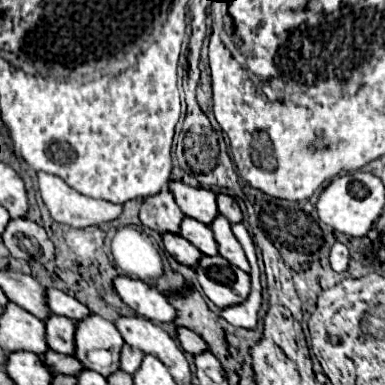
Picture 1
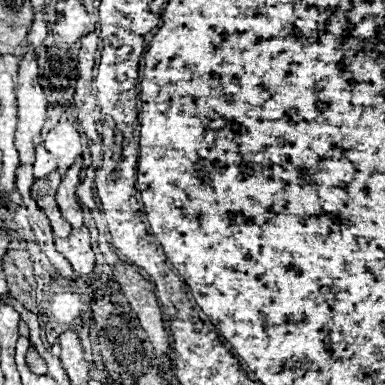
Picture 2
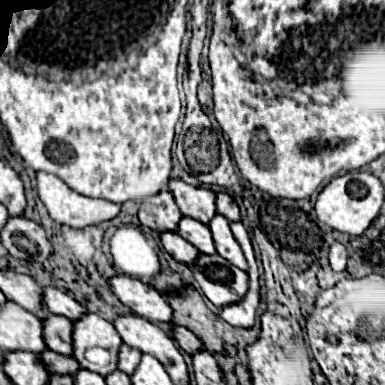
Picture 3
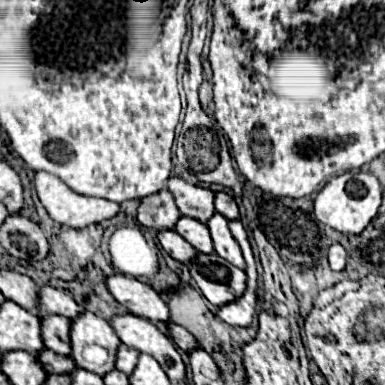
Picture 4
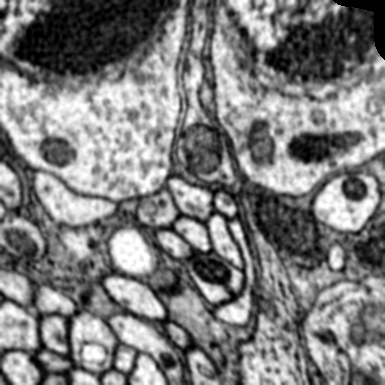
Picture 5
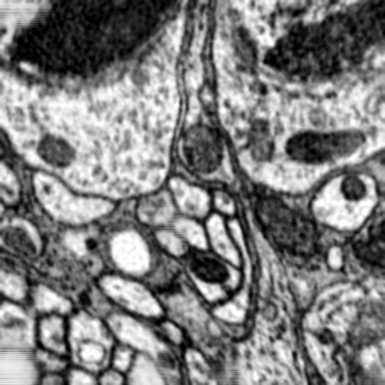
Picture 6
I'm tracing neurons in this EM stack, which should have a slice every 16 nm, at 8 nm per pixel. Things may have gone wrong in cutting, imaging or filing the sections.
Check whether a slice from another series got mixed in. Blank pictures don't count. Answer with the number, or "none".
2

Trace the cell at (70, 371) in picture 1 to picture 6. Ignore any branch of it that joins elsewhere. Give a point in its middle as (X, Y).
(49, 363)

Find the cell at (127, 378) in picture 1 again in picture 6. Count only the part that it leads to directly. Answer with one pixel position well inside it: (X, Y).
(111, 381)

